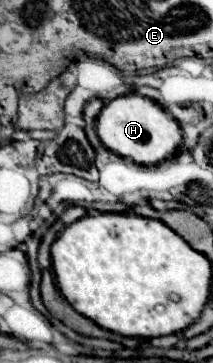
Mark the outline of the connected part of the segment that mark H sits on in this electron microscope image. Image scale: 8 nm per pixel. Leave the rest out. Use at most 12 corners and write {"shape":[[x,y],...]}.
{"shape":[[138,93],[98,115],[100,141],[138,165],[182,143],[178,121]]}

